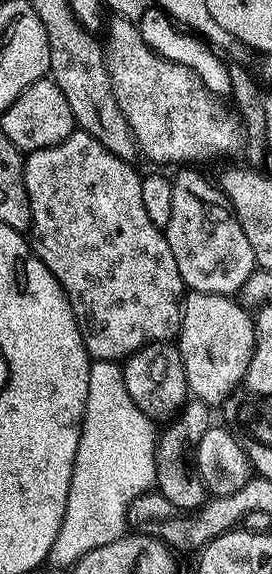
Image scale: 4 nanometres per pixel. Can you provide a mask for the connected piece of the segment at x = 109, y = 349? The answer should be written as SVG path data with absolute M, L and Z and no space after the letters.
M80 130L55 146L25 156L25 185L33 219L27 229L31 251L55 274L93 360L121 362L147 344L176 341L181 331L181 305L187 289L164 231L151 222L143 206L141 176L133 167Z

